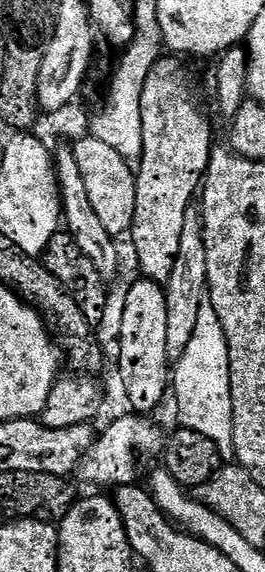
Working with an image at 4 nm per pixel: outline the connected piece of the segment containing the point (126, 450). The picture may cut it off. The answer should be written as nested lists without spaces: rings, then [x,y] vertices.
[[[134,413],[103,429],[92,448],[84,455],[78,474],[96,486],[117,488],[133,485],[137,481],[136,453],[157,459],[167,448],[166,432],[149,420],[145,415]]]

